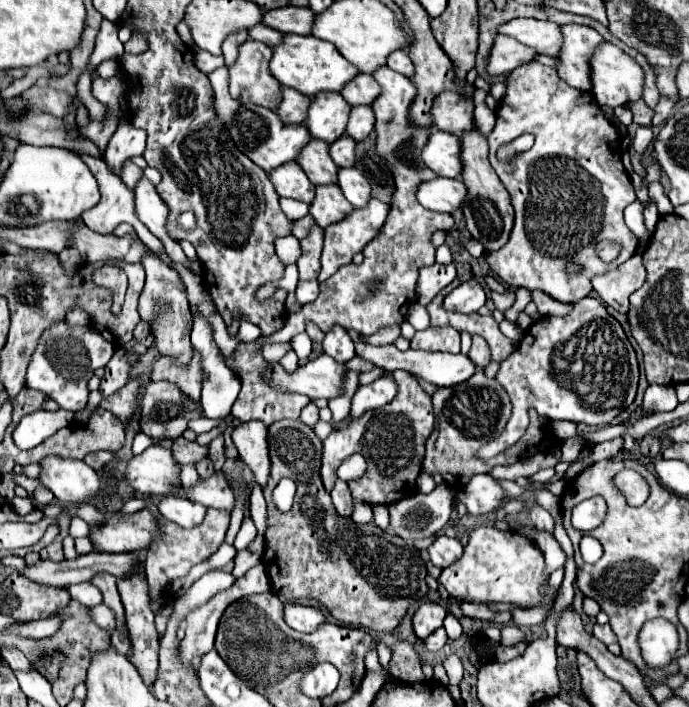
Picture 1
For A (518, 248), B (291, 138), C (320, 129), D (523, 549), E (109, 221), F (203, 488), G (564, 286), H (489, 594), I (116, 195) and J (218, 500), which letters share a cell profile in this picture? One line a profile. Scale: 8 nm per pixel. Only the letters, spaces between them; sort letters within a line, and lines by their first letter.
A G
B
C
D H
E I
F J

